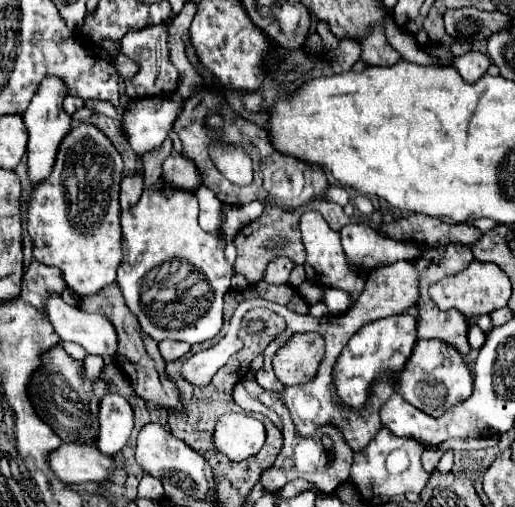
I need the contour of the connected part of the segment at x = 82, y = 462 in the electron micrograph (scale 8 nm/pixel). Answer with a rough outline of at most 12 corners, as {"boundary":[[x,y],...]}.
{"boundary":[[61,444],[49,468],[65,484],[125,482],[93,444]]}

